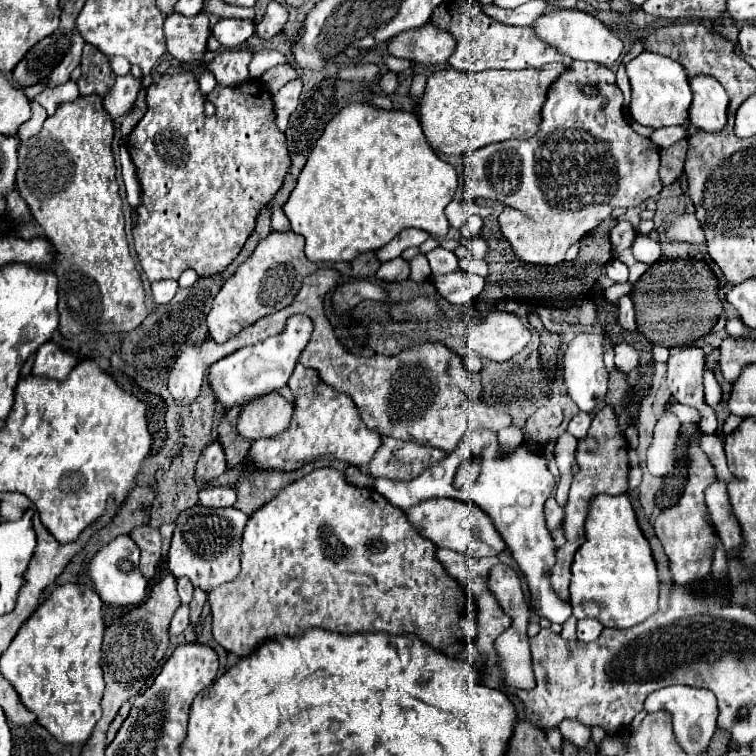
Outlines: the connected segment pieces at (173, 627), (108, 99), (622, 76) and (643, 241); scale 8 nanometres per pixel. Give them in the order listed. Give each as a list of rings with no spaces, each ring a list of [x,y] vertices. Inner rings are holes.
[[[180,605],[170,623],[170,637],[180,635],[188,627],[188,605]]]
[[[124,75],[124,77],[116,77],[116,85],[112,87],[112,91],[104,97],[104,107],[106,111],[116,119],[124,113],[130,111],[130,107],[136,101],[136,95],[140,91],[140,79],[136,79],[134,75]]]
[[[622,61],[618,63],[618,69],[616,69],[616,83],[618,83],[618,87],[622,89],[624,99],[626,99],[626,103],[628,103],[628,101],[630,101],[630,85],[628,85],[628,75],[626,75],[626,71],[624,71],[624,63],[622,63]]]
[[[636,237],[634,245],[632,245],[632,251],[634,251],[634,257],[642,263],[656,263],[658,261],[658,253],[660,253],[660,243],[658,241],[652,241],[650,237]]]

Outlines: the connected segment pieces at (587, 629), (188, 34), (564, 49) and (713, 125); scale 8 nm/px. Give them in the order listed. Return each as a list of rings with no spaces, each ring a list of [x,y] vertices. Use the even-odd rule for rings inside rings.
[[[578,621],[578,639],[580,641],[594,641],[602,631],[602,625],[596,621]]]
[[[172,13],[164,21],[166,35],[166,51],[184,63],[202,61],[206,53],[208,39],[208,15],[198,13],[196,17],[184,17],[180,13]]]
[[[562,9],[550,15],[542,15],[540,19],[534,21],[534,31],[548,45],[554,45],[564,55],[570,55],[580,61],[594,61],[606,67],[612,67],[622,57],[624,51],[624,43],[618,39],[618,35],[614,35],[600,19],[582,13],[578,9]]]
[[[698,75],[690,79],[690,87],[694,93],[690,107],[690,123],[706,133],[722,131],[728,121],[728,95],[722,85],[718,85],[714,77]]]

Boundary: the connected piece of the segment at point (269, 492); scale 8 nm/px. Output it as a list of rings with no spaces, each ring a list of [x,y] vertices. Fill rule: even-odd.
[[[302,469],[300,471],[292,471],[292,473],[270,471],[270,473],[252,473],[252,475],[246,475],[236,485],[238,501],[234,503],[234,507],[240,509],[240,511],[244,511],[246,515],[252,515],[262,505],[266,505],[268,501],[272,501],[280,489],[284,489],[286,485],[294,483],[300,477],[302,477]]]

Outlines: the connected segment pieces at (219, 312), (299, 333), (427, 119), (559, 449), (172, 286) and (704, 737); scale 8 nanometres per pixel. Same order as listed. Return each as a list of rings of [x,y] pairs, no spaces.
[[[272,231],[264,241],[258,243],[252,257],[236,269],[236,273],[222,285],[220,293],[214,297],[212,311],[206,317],[208,333],[214,341],[228,341],[254,321],[272,315],[292,303],[304,277],[322,267],[306,259],[302,245],[304,237],[294,231]]]
[[[294,315],[288,319],[282,335],[268,337],[266,341],[260,341],[258,345],[252,347],[242,347],[236,353],[216,361],[208,373],[208,383],[216,401],[224,409],[230,409],[234,405],[246,405],[248,401],[258,399],[270,391],[282,389],[288,383],[294,365],[298,361],[298,355],[310,339],[310,333],[312,333],[312,321],[308,317]]]
[[[560,63],[522,71],[436,71],[428,77],[426,95],[418,105],[424,135],[436,151],[448,155],[464,155],[506,139],[530,139],[540,127],[550,85],[564,73],[566,67]]]
[[[562,433],[556,441],[553,455],[560,470],[560,481],[558,481],[558,489],[556,489],[556,501],[560,505],[564,505],[566,497],[568,497],[568,487],[570,487],[571,470],[575,462],[577,444],[578,440],[570,437],[570,433]]]
[[[160,279],[152,283],[152,295],[156,303],[168,303],[178,289],[178,283],[174,279]]]
[[[674,685],[674,687],[664,687],[648,695],[644,701],[644,709],[648,713],[656,711],[668,711],[674,719],[674,735],[680,743],[680,747],[686,753],[702,753],[706,751],[710,737],[714,735],[716,729],[716,697],[708,689],[696,689],[696,687],[686,687],[686,685]]]

